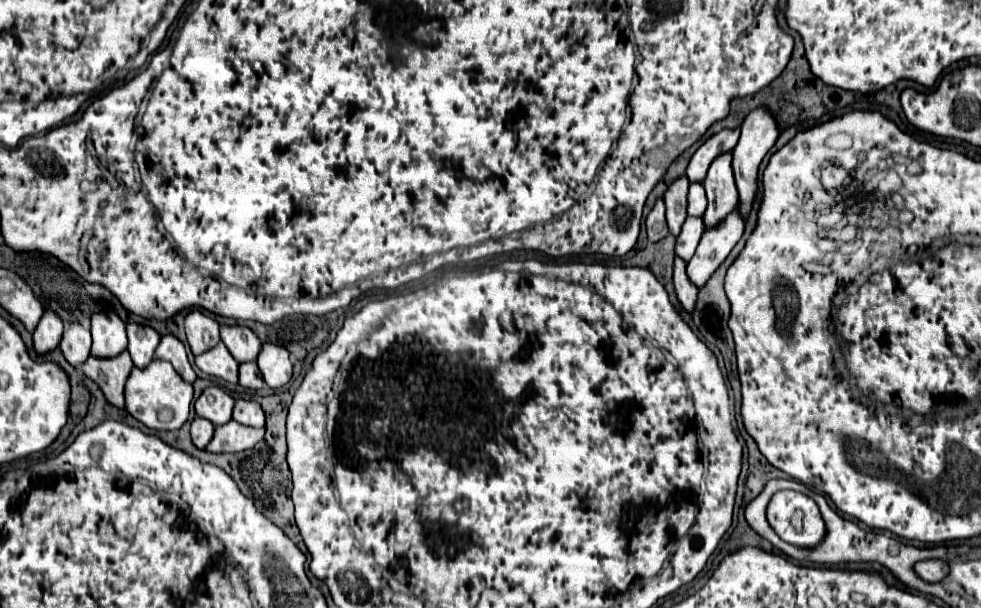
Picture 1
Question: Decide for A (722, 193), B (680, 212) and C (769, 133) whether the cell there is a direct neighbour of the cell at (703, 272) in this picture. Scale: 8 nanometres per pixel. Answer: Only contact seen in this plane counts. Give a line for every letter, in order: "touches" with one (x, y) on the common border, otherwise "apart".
A: touches (723, 219)
B: apart
C: touches (740, 212)

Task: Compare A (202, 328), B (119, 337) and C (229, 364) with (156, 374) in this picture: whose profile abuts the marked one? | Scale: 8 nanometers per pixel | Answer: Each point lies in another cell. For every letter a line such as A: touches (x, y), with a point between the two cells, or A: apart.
A: apart
B: apart
C: apart

